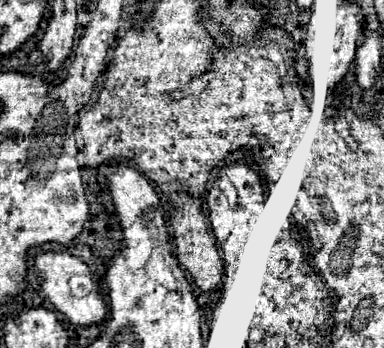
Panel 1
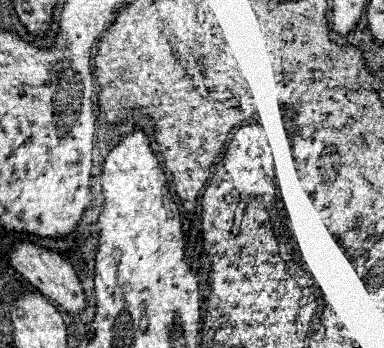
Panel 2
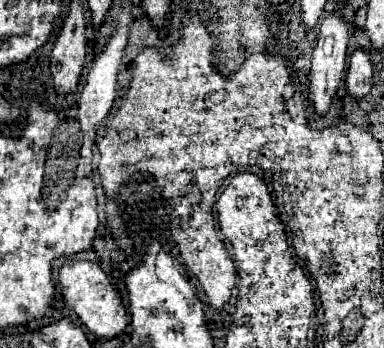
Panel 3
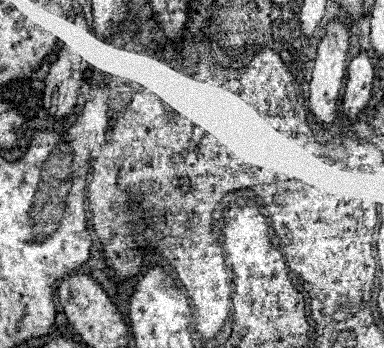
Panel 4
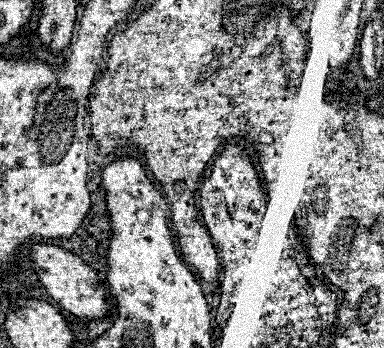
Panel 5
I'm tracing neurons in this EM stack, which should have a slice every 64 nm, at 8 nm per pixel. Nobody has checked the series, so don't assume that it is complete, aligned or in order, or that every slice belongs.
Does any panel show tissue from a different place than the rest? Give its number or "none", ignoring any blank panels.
none

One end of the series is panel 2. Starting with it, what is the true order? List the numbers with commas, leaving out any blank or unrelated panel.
2, 5, 1, 3, 4

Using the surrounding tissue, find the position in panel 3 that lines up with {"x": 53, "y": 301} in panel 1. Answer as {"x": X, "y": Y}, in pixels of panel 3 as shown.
{"x": 72, "y": 306}

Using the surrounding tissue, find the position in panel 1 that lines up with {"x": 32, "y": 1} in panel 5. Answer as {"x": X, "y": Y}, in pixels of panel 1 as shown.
{"x": 34, "y": 2}

